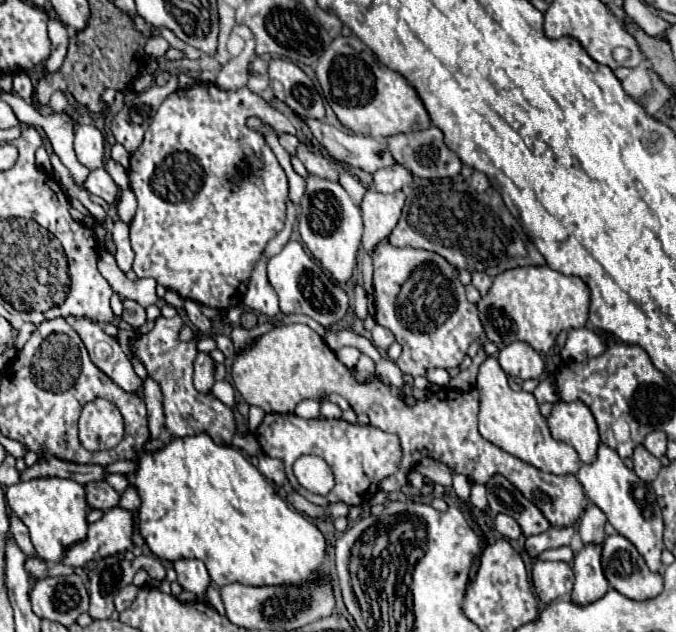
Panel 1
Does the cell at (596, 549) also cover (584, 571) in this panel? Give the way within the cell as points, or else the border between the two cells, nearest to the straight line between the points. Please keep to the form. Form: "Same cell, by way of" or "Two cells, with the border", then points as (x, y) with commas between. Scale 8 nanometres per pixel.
Same cell, by way of (580, 567)

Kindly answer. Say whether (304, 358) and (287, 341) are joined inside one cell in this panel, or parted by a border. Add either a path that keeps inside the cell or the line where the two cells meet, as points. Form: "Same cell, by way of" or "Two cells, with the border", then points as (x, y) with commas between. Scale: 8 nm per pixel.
Same cell, by way of (293, 353)

